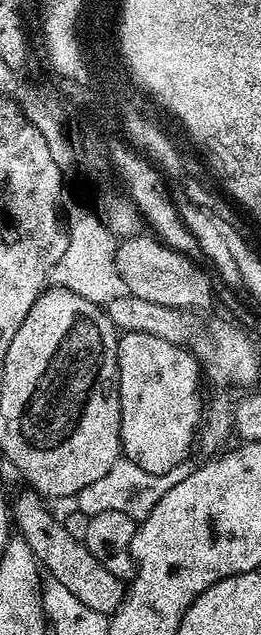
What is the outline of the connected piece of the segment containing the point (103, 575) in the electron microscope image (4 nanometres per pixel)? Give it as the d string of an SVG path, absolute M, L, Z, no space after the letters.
M71 531L67 534L38 534L38 552L32 553L47 575L58 578L58 582L62 582L62 586L66 586L66 590L70 590L78 602L90 606L90 610L98 610L98 614L110 617L119 609L126 589L125 581L110 574L110 570L106 570L106 566L102 566L102 562L90 554L83 542L77 537L75 540Z

